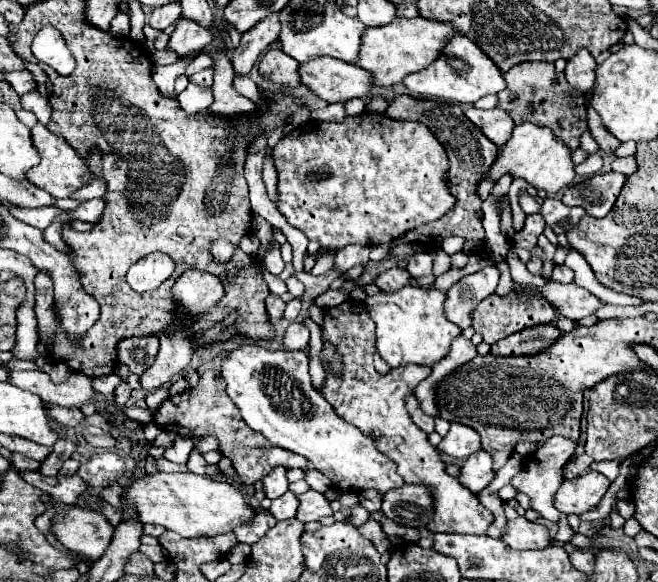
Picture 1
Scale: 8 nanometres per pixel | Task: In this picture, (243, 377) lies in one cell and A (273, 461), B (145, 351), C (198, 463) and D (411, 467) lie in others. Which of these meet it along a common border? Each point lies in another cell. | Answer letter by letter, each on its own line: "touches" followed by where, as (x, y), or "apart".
A: touches (255, 430)
B: apart
C: apart
D: touches (364, 434)

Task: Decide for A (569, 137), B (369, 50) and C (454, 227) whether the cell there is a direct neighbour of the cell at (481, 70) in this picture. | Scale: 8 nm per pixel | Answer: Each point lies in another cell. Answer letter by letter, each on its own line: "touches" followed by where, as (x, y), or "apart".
A: touches (504, 87)
B: touches (432, 61)
C: touches (433, 99)

